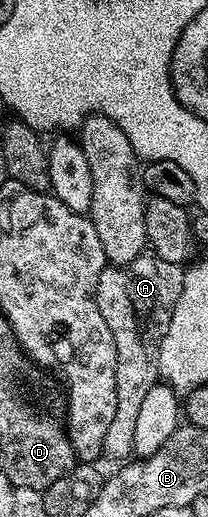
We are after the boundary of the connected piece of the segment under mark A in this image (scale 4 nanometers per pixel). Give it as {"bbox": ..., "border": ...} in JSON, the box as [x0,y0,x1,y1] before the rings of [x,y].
{"bbox":[96,254,183,462],"border":[[[153,254],[140,255],[131,264],[107,266],[100,274],[100,282],[96,286],[98,309],[104,322],[108,322],[108,330],[112,330],[112,338],[116,342],[116,414],[108,425],[108,434],[104,434],[102,450],[117,462],[125,461],[133,453],[132,438],[136,431],[140,402],[144,402],[148,390],[159,383],[158,348],[172,318],[173,307],[180,298],[182,275],[183,269],[179,265]]]}

